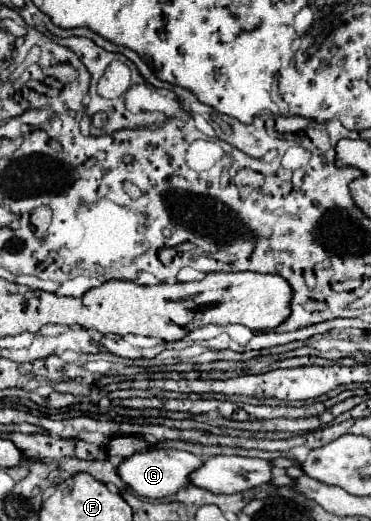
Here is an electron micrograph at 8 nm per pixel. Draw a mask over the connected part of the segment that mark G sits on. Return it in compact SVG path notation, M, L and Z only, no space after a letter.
M154 448L150 452L142 452L142 454L134 454L128 460L122 460L118 464L118 474L120 478L132 486L132 490L144 498L164 498L170 494L176 494L178 490L190 486L190 474L194 470L198 470L198 466L202 466L202 458L192 454L192 452L184 452L184 450L174 450L174 448Z

